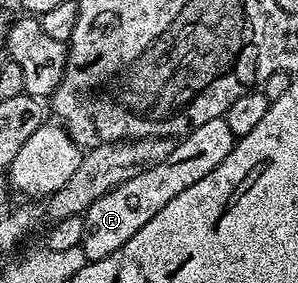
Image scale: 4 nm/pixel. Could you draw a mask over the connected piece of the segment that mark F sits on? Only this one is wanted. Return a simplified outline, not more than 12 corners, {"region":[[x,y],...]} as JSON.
{"region":[[212,118],[170,159],[96,198],[87,261],[108,258],[176,194],[212,174],[236,137]]}

